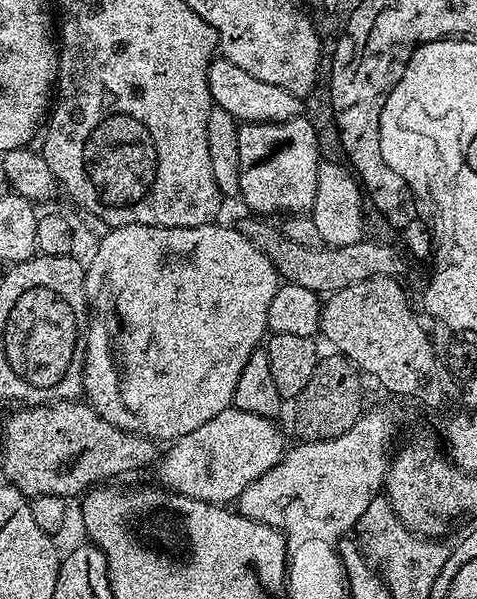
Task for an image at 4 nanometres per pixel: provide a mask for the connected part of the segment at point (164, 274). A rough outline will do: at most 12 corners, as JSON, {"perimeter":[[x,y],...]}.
{"perimeter":[[232,225],[114,226],[84,397],[169,444],[233,406],[277,269]]}

